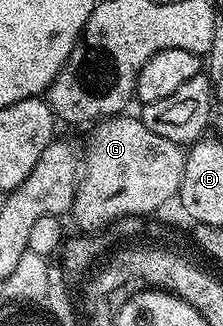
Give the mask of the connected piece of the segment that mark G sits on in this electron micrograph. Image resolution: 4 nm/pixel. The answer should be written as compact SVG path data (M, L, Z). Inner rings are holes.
M131 115L108 116L90 129L92 132L87 140L87 152L85 148L85 163L81 168L79 186L75 190L75 204L70 211L79 227L76 229L103 230L125 216L152 214L156 205L162 204L169 195L178 197L187 161L184 149L169 142L169 138L161 138L161 134L153 134L138 115Z

